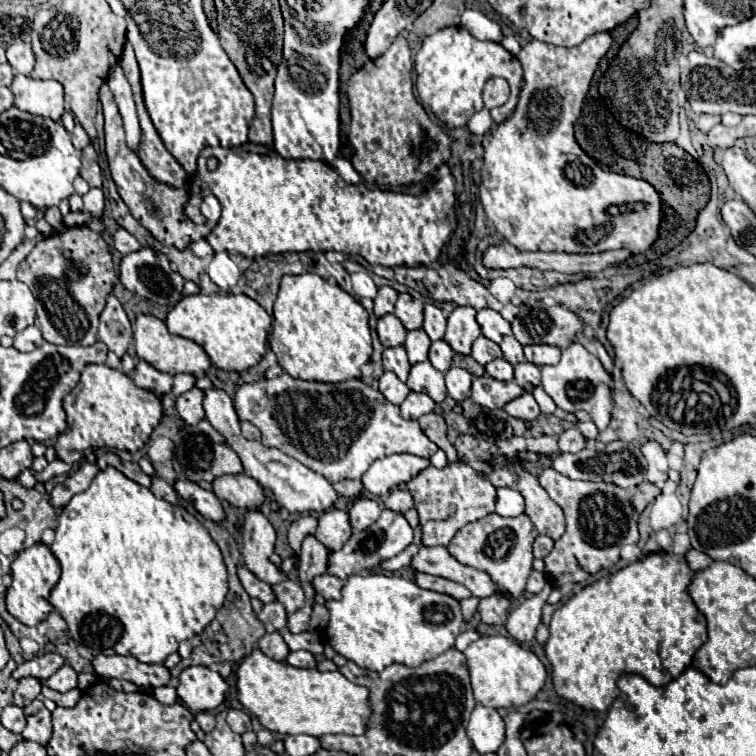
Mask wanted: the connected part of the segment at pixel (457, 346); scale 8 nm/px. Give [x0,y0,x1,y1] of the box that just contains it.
[445,307,481,355]

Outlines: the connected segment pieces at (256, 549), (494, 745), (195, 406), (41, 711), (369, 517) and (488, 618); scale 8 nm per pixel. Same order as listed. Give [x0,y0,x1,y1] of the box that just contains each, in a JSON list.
[[243,511,283,585],[467,705,505,755],[177,387,205,425],[21,699,51,745],[349,499,381,531],[479,595,513,625]]

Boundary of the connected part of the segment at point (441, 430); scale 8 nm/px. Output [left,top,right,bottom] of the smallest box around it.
[419,413,460,462]

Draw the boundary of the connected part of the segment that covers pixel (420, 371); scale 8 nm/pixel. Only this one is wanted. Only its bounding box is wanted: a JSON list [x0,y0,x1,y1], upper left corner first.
[407,361,447,403]

